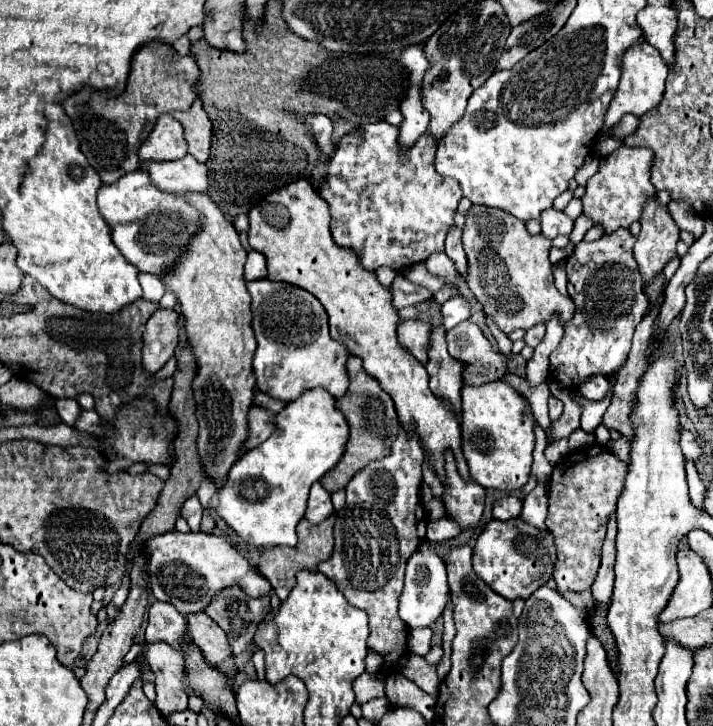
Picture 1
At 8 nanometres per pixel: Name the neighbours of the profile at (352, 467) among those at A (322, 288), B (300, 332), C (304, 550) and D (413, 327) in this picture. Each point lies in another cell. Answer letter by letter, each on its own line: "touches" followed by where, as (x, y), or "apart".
A: touches (380, 387)
B: touches (348, 377)
C: apart
D: apart

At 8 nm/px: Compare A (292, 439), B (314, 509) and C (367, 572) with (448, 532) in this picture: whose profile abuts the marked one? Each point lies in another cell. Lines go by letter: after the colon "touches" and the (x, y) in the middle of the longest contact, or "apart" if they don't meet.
A: apart
B: apart
C: touches (425, 530)

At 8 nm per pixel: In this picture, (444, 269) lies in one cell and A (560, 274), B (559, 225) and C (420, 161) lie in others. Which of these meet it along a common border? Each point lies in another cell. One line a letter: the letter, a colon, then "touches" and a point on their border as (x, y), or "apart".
A: apart
B: apart
C: touches (433, 253)

